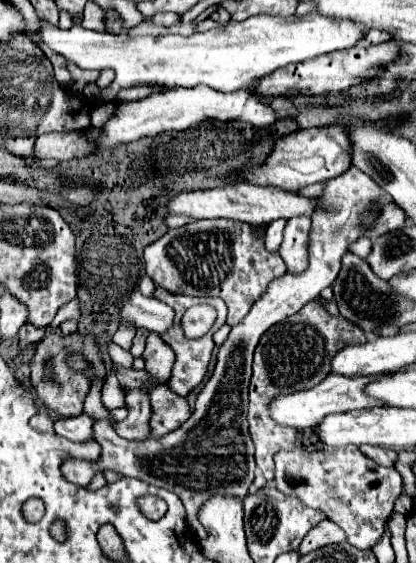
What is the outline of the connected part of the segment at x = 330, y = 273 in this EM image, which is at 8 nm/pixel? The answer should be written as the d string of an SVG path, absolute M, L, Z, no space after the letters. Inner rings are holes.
M351 166L349 170L345 170L341 176L331 178L323 184L323 196L319 196L319 206L323 206L323 210L315 210L315 214L311 216L313 224L311 224L311 242L309 242L309 268L303 274L285 274L283 278L277 278L275 282L269 284L267 292L253 304L251 312L243 318L243 322L239 322L237 326L231 328L229 338L223 342L223 346L219 348L217 354L217 364L215 370L211 374L211 378L205 382L203 390L197 394L195 400L195 410L191 414L191 418L179 426L177 430L173 430L171 434L165 434L163 438L147 438L143 442L131 442L125 440L121 436L117 436L111 422L122 421L128 416L126 407L114 409L107 420L99 420L95 422L95 438L101 446L101 456L95 462L83 462L83 460L71 460L71 462L63 462L61 466L61 474L79 486L85 486L91 482L91 478L101 472L101 470L113 470L119 472L123 476L129 478L137 478L143 480L147 484L155 484L155 486L163 486L171 492L175 492L185 510L187 510L187 526L191 528L198 541L204 540L208 536L208 532L201 526L199 522L199 506L203 506L203 502L207 502L207 498L211 496L235 496L235 498L245 498L249 486L253 484L255 478L255 450L253 450L253 442L247 430L247 386L249 386L249 378L251 378L251 362L253 362L253 350L259 342L259 338L263 336L265 330L269 330L273 324L293 316L295 312L299 312L307 302L315 300L319 296L319 292L327 286L331 286L339 274L339 266L343 260L343 254L349 252L349 246L359 240L371 226L375 226L375 222L379 220L381 214L381 200L383 200L383 188L367 174L363 174L361 170L357 170L355 166Z

